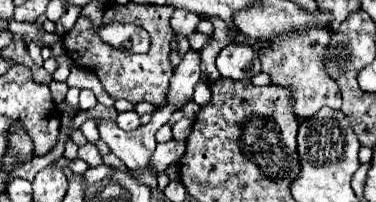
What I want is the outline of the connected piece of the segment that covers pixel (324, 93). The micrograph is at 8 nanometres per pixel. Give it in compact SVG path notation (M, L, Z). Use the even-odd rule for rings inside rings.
M310 29L308 33L283 33L274 39L270 47L260 49L258 57L262 71L270 75L270 83L276 87L288 87L292 91L292 109L296 119L302 123L316 115L322 107L340 109L340 89L322 71L322 53L330 41L330 31Z

